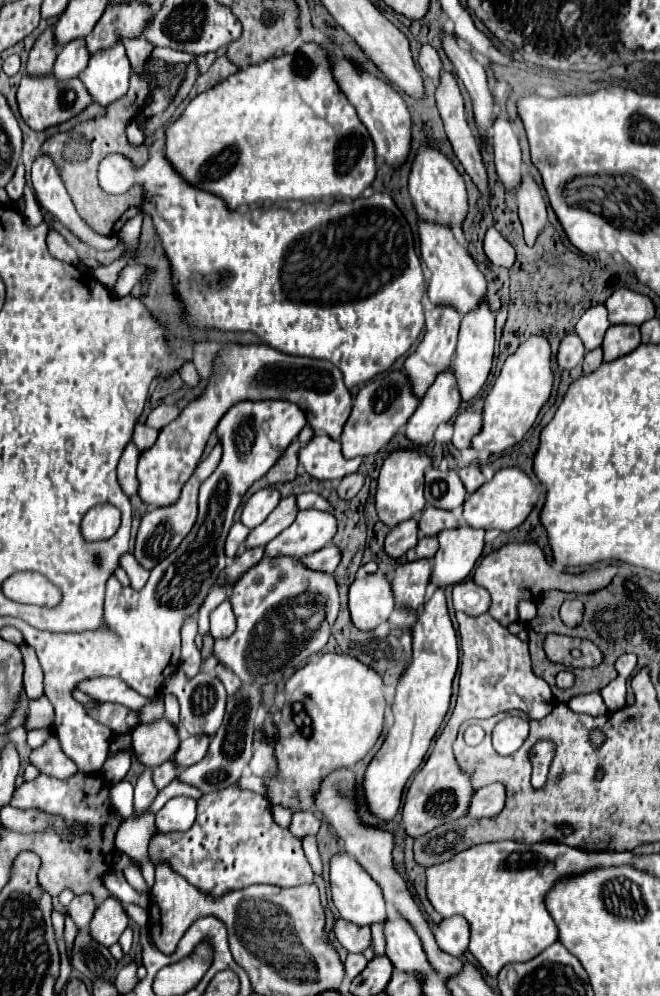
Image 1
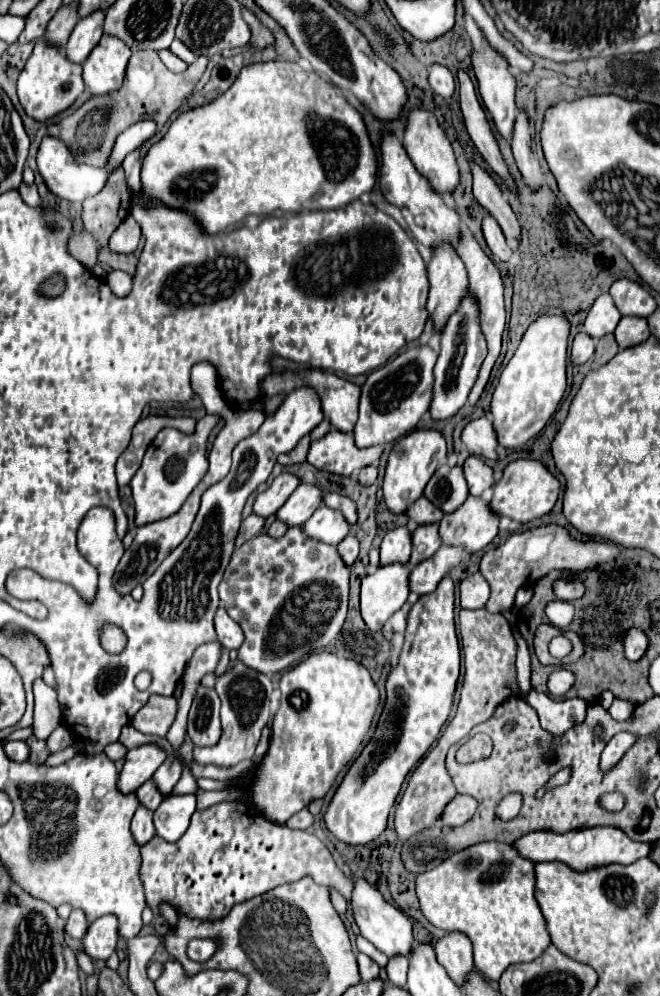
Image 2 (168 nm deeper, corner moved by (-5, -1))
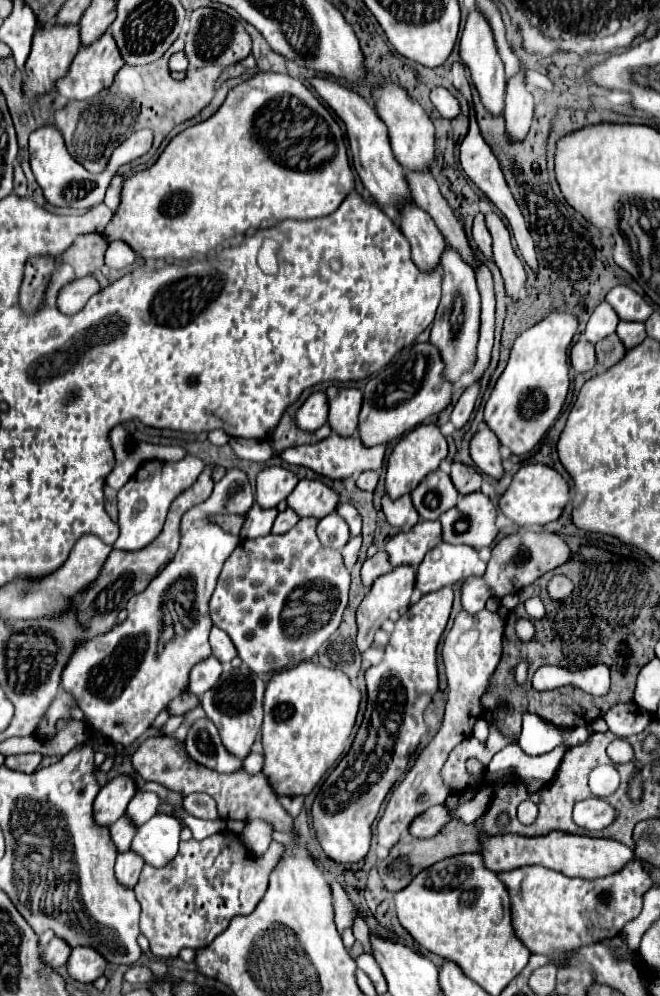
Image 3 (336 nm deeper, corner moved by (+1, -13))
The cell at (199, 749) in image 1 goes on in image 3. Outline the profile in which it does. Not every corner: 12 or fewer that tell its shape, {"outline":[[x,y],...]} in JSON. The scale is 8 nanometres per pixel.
{"outline":[[138,791],[126,813],[144,825],[158,813],[160,797],[152,791]]}

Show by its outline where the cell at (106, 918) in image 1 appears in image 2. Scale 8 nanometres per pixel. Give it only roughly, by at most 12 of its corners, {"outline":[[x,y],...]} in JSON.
{"outline":[[116,917],[96,919],[84,939],[88,957],[106,961],[118,941]]}

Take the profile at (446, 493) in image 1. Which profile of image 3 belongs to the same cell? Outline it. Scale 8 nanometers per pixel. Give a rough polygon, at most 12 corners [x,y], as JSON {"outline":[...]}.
{"outline":[[444,471],[430,473],[414,493],[416,511],[436,521],[458,501]]}

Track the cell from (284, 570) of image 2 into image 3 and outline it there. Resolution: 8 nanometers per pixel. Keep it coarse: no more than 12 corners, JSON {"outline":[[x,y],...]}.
{"outline":[[318,519],[242,541],[210,617],[256,675],[312,659],[350,573]]}

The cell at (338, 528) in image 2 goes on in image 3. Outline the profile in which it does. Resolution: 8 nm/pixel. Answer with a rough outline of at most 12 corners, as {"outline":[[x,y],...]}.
{"outline":[[336,513],[320,519],[320,543],[342,549],[348,543],[348,525]]}

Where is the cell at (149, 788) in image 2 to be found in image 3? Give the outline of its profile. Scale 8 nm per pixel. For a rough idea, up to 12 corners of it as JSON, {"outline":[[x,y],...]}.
{"outline":[[128,815],[110,825],[118,853],[130,847],[138,827]]}

